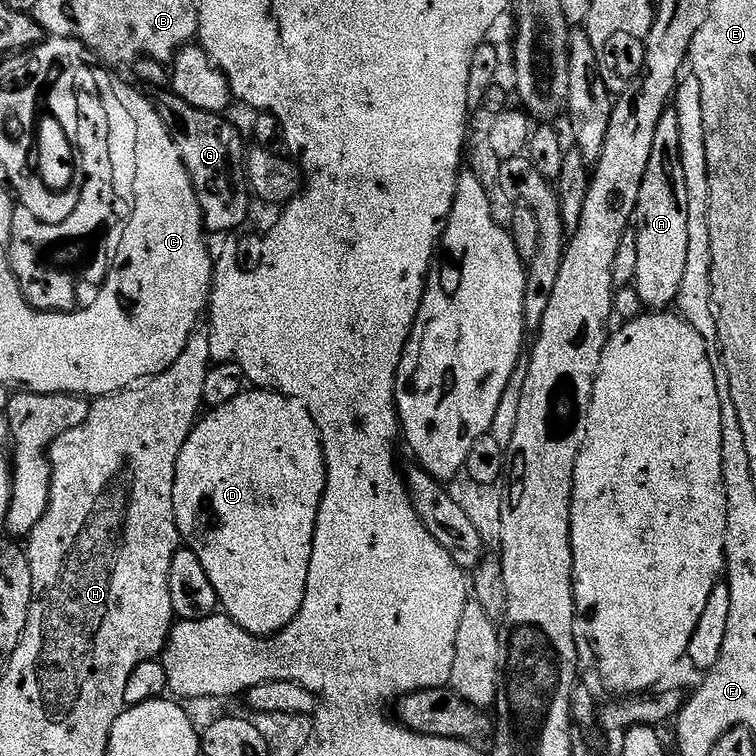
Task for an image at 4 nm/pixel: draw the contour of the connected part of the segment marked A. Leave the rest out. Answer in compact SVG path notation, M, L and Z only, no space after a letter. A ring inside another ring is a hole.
M666 110L654 134L650 162L638 190L634 231L638 246L638 270L634 289L648 310L664 310L675 305L682 278L690 266L688 247L692 232L688 229L688 176L684 173L684 156L680 153L682 123L675 111Z

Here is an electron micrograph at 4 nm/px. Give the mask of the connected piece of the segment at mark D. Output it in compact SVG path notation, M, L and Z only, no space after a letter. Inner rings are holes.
M267 390L240 392L238 398L226 402L226 406L205 411L197 419L191 434L186 438L186 446L182 446L182 454L178 454L178 466L174 478L174 514L180 539L194 554L198 554L198 562L202 562L202 570L206 570L206 578L210 578L210 586L214 586L216 599L223 615L229 616L238 626L242 626L242 630L255 636L274 636L298 614L302 606L302 598L306 598L306 578L310 574L310 554L314 542L314 530L318 522L318 506L326 490L327 473L320 429L314 418L301 400L292 400L280 392Z

